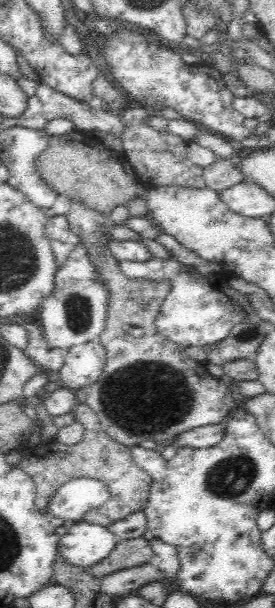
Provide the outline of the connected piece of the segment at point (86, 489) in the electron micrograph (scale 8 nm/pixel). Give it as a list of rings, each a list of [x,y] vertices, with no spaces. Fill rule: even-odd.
[[[72,478],[55,493],[49,515],[79,523],[110,500],[111,491],[103,481],[96,478]]]

